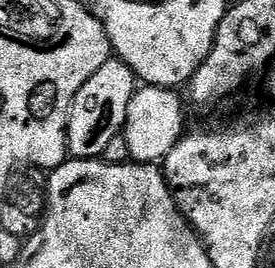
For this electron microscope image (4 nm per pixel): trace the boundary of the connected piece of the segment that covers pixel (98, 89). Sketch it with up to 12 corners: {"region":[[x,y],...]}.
{"region":[[110,57],[69,110],[67,150],[100,159],[124,131],[132,68]]}

